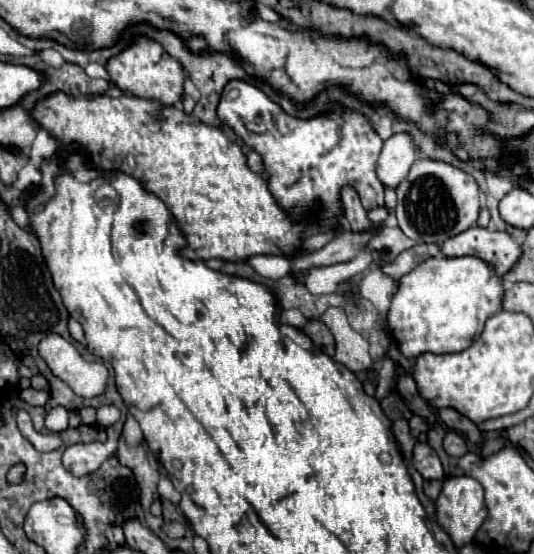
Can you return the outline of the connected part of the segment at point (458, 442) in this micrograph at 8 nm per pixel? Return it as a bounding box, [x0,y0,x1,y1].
[444,431,468,457]

